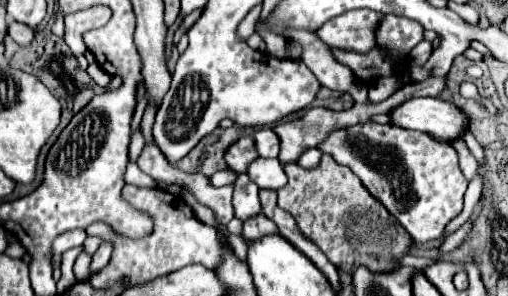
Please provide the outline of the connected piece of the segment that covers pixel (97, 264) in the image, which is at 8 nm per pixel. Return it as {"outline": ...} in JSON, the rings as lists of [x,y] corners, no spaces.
{"outline":[[[101,243],[101,247],[99,247],[99,249],[93,253],[93,257],[91,257],[89,275],[99,273],[99,271],[109,263],[109,257],[111,257],[111,243]]]}

